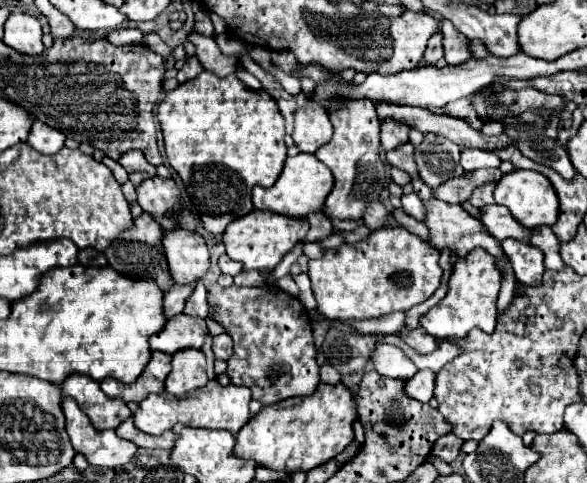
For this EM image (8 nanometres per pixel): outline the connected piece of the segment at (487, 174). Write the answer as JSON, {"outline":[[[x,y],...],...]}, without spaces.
{"outline":[[[475,169],[471,173],[465,173],[461,177],[455,177],[451,181],[445,181],[443,185],[433,189],[433,197],[441,199],[445,203],[463,203],[471,197],[473,189],[491,181],[499,181],[503,173],[499,169]]]}

